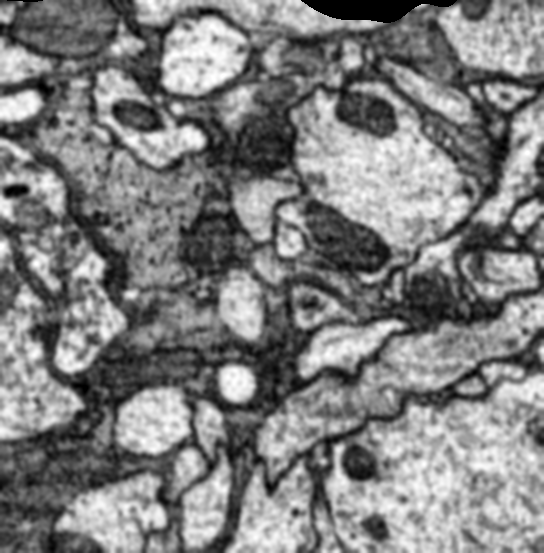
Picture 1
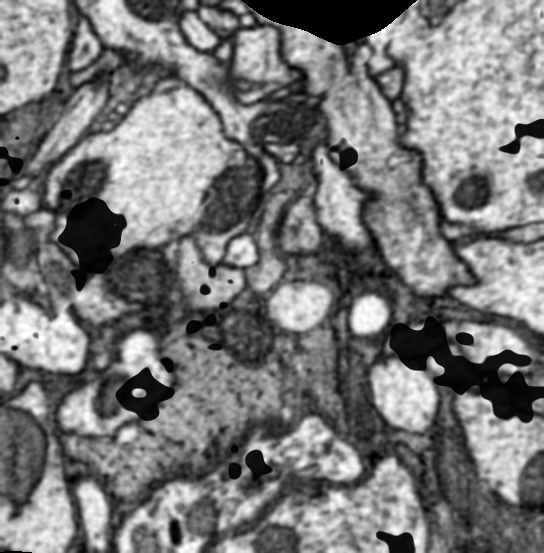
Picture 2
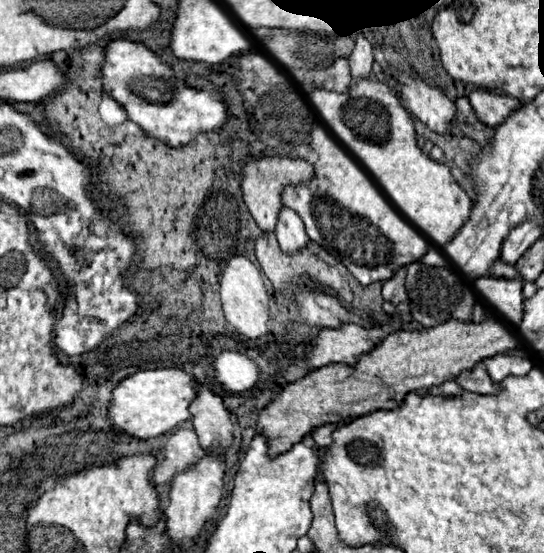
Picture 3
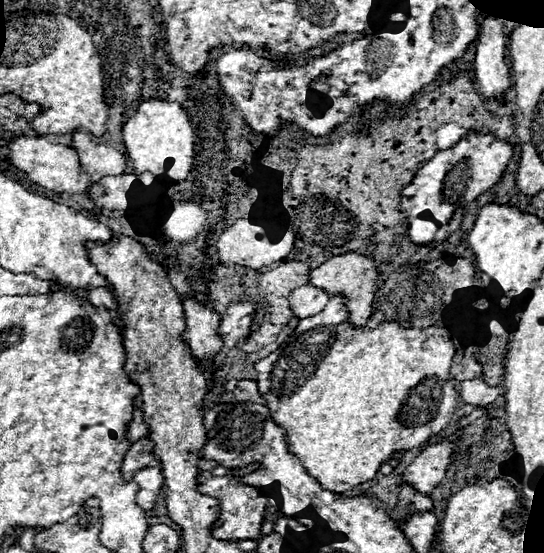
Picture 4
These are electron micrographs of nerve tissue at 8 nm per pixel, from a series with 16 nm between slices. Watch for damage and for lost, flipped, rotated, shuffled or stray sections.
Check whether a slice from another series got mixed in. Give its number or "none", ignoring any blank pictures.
none

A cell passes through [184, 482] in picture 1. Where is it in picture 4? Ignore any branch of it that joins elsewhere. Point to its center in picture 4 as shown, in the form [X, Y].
[99, 161]

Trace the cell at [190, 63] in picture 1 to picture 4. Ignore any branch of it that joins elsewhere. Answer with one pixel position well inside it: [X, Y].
[513, 247]

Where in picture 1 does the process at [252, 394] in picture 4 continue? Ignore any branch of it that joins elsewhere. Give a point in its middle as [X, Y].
[394, 292]

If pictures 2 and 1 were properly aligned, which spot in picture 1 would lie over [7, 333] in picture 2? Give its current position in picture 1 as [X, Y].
[215, 36]

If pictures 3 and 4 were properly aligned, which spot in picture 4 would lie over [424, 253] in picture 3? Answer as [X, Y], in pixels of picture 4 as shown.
[276, 421]

